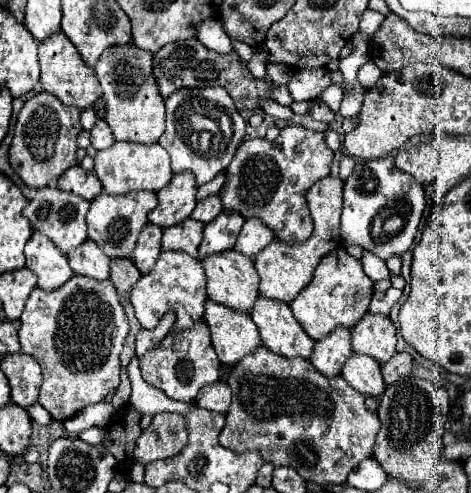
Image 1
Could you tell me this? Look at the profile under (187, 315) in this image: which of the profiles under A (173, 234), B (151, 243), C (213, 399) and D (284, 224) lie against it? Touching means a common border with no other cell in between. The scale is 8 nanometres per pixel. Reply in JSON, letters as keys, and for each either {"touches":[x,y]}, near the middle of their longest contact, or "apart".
{"A":{"touches":[181,251]},"B":{"touches":[154,263]},"C":"apart","D":"apart"}

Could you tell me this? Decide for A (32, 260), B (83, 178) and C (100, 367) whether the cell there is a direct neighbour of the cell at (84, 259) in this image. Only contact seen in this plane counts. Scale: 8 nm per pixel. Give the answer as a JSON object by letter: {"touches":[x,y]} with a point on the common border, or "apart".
{"A":{"touches":[69,264]},"B":"apart","C":{"touches":[90,278]}}

